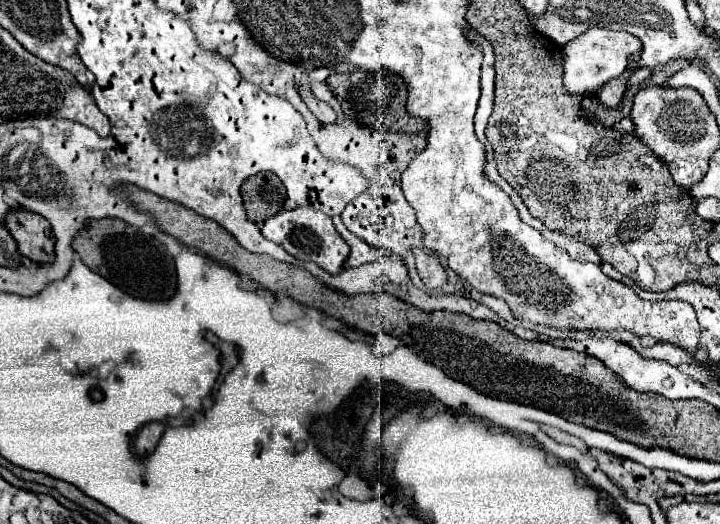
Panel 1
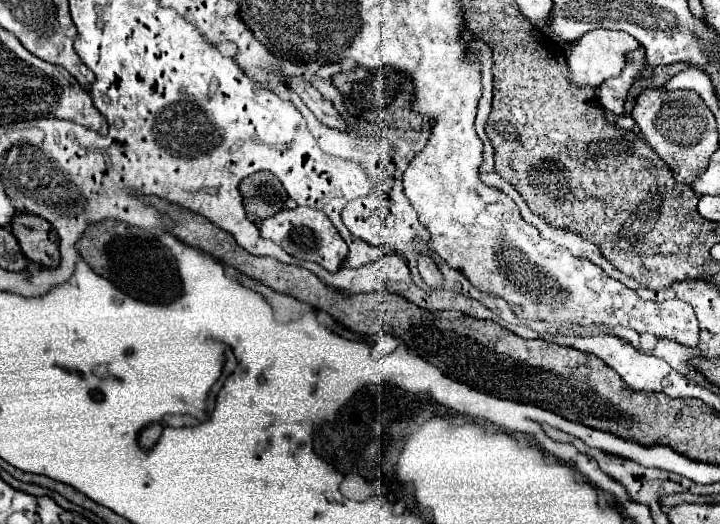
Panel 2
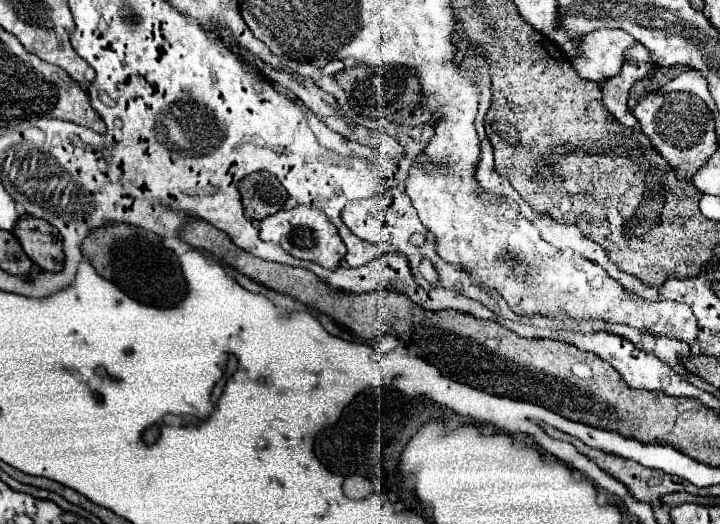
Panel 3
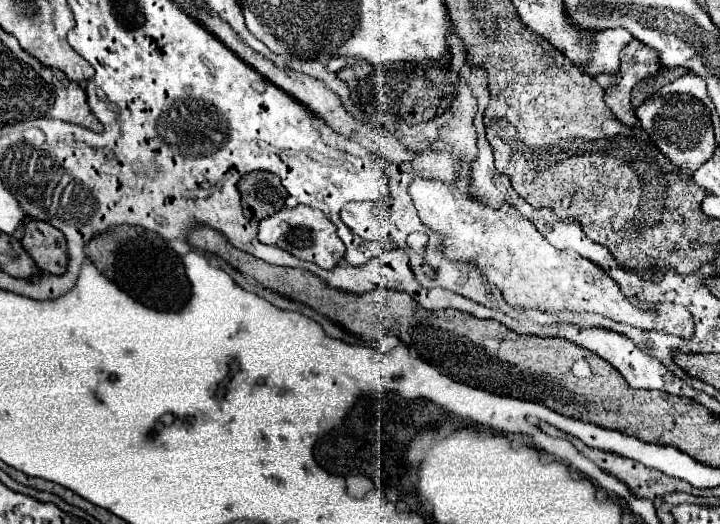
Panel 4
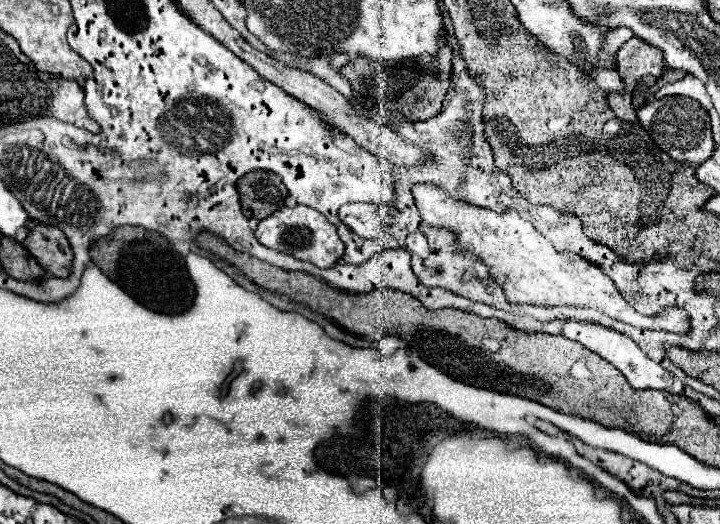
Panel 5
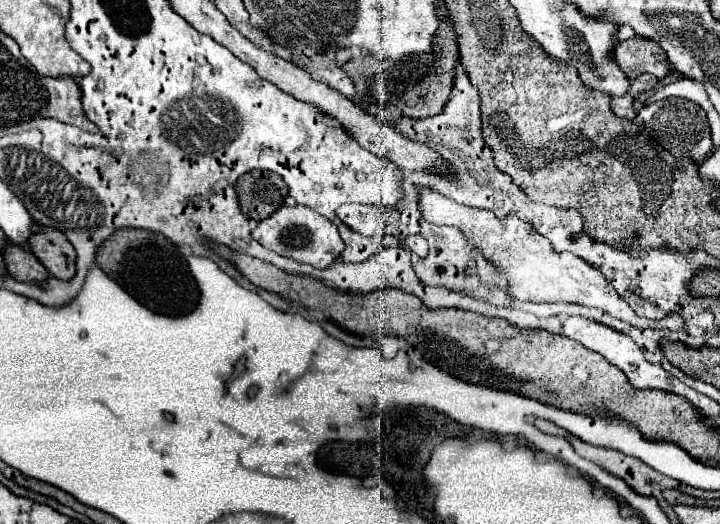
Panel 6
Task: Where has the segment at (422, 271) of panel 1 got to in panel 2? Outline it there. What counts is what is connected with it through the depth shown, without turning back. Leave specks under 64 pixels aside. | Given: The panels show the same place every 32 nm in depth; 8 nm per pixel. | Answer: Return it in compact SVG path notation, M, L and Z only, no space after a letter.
M418 254L418 272L430 288L440 288L444 282L444 274L442 274L440 266L434 262L434 258L430 258L426 254Z

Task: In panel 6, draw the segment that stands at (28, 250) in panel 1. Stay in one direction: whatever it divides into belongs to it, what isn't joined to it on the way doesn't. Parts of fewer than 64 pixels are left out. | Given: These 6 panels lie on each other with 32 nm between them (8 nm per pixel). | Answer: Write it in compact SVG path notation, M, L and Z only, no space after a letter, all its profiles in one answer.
M38 228L30 234L28 248L54 278L70 280L74 276L76 252L64 232L56 228Z

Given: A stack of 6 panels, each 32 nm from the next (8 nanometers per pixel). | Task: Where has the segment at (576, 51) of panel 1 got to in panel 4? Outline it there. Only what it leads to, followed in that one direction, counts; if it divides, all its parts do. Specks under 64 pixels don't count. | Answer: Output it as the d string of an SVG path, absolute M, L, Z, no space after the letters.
M624 28L594 32L588 48L590 60L586 60L586 64L580 64L582 72L590 78L596 78L600 74L618 74L620 52L626 44L630 44L630 38L630 32Z

